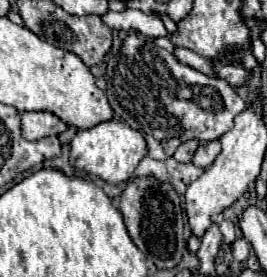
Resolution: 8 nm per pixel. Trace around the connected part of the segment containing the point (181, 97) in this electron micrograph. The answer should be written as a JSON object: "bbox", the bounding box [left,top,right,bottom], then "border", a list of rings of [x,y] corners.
{"bbox":[106,31,246,161],"border":[[[130,31],[120,51],[108,59],[106,83],[106,97],[116,117],[140,131],[148,143],[148,155],[160,161],[172,157],[190,139],[204,143],[220,139],[232,129],[236,113],[246,109],[246,103],[228,81],[208,77],[180,63],[172,53],[136,31]]]}

